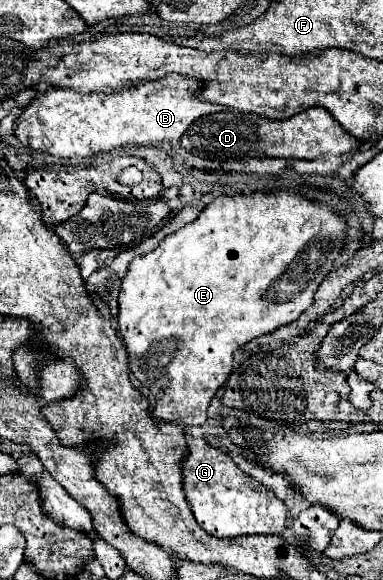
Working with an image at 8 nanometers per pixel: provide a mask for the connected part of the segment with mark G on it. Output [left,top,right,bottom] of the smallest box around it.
[184,439,286,535]

